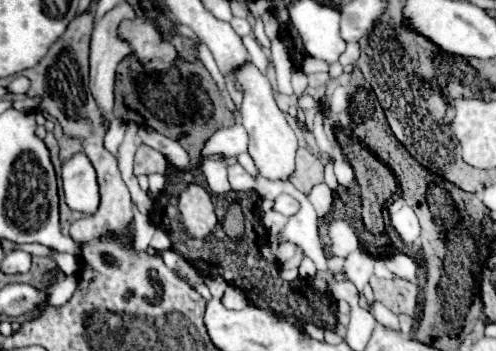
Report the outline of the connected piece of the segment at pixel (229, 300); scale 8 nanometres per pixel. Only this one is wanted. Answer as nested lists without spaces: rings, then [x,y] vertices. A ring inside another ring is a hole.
[[[228,286],[228,290],[224,292],[224,298],[222,300],[224,300],[224,306],[226,308],[232,308],[232,310],[240,310],[240,308],[246,308],[248,306],[248,298],[236,286]]]

